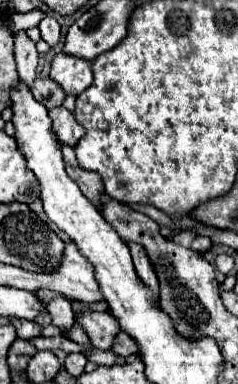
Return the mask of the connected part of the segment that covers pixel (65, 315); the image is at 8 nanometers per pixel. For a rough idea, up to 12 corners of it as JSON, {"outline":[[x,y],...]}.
{"outline":[[63,296],[47,304],[53,326],[75,324],[71,302]]}

